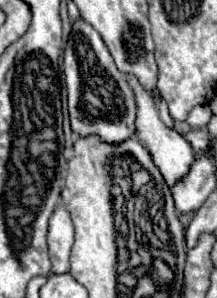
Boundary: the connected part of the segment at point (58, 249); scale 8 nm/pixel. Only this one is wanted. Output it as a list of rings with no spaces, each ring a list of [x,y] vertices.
[[[58,206],[50,218],[48,246],[52,260],[52,274],[70,272],[70,250],[74,244],[74,226],[66,208]]]

